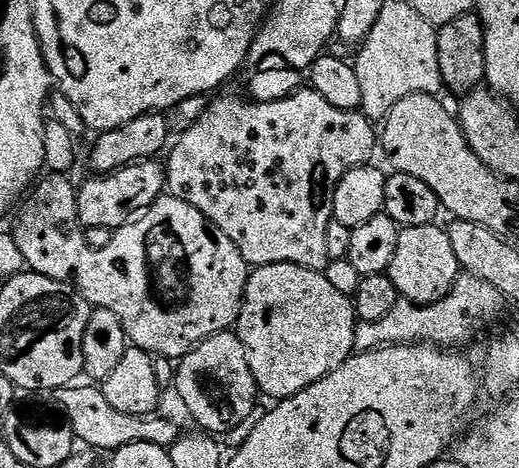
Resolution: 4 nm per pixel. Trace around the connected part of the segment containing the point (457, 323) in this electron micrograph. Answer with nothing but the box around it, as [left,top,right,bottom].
[356,275,502,351]

